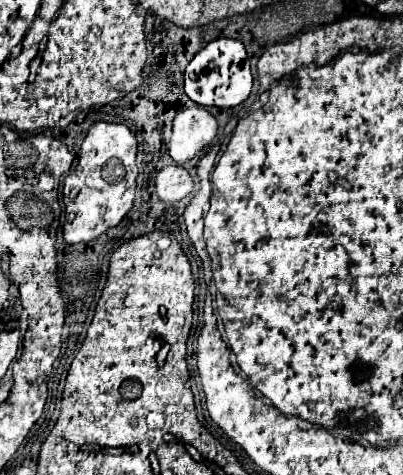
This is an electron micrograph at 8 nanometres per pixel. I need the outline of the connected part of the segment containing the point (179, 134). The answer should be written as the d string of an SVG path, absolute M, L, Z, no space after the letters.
M192 106L182 110L174 118L174 132L170 138L168 154L176 164L192 160L200 150L204 150L218 132L218 122L214 116L202 108Z

